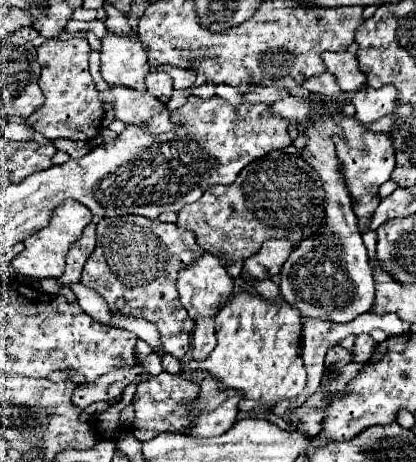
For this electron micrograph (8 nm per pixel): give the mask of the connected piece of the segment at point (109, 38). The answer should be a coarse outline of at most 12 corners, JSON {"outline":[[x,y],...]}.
{"outline":[[107,34],[101,78],[145,90],[149,64],[141,40]]}

